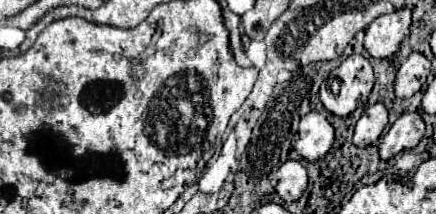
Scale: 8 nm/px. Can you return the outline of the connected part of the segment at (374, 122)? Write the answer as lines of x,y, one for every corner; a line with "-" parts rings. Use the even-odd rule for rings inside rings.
377,102
369,106
363,112
363,116
357,120
353,132
353,144
359,148
367,148
375,144
375,140
381,136
385,126
387,126
387,108
381,102

